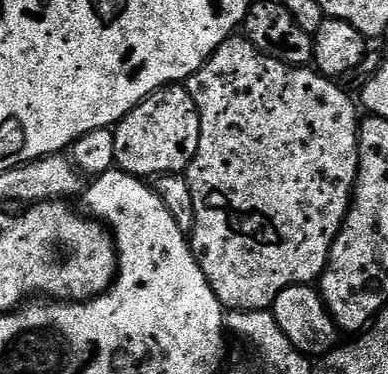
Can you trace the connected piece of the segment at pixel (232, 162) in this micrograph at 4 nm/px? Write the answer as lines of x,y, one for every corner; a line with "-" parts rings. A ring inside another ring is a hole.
242,36
225,39
215,49
211,59
192,78
188,78
185,85
197,104
201,120
201,140
197,144
197,156
193,156
191,165
185,171
189,192
193,192
195,212
195,232
189,238
191,250
201,272
205,272
205,280
209,280
217,300
224,308
228,311
270,311
277,296
285,288
318,283
327,268
329,252
333,248
335,237
343,229
343,222
347,219
347,211
351,205
351,196
355,193
355,181
359,175
361,114
357,109
356,99
346,92
338,81
327,78
314,68
281,64
281,60
273,60
273,56
257,52
257,48
253,48
253,44
249,44
249,40

